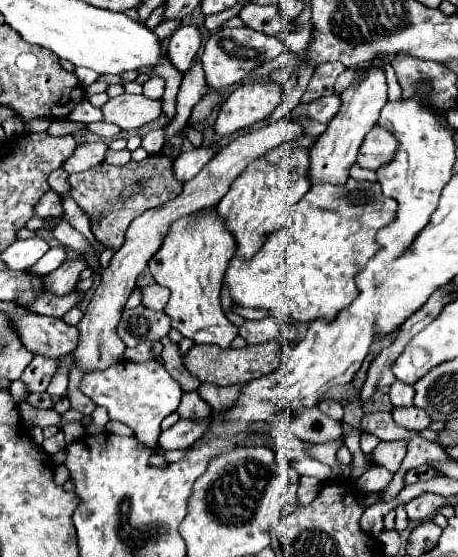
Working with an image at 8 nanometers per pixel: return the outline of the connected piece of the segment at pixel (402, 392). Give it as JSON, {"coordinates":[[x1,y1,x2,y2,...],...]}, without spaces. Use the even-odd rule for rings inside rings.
{"coordinates":[[396,381,390,387,390,401,394,407,410,407,412,405,412,397,414,397,414,387]]}

